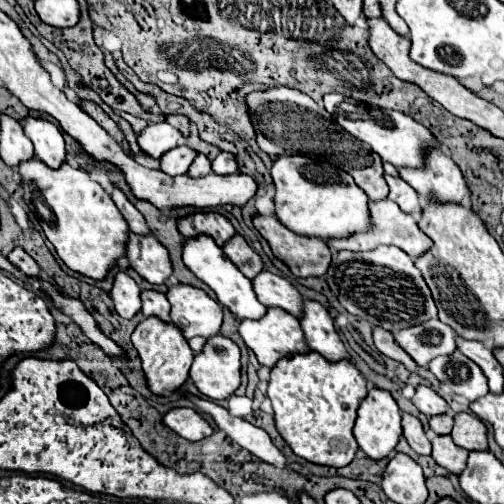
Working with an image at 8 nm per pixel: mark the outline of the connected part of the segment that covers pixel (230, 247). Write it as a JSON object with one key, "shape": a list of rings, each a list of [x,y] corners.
{"shape":[[[236,233],[232,239],[228,239],[228,243],[224,243],[222,249],[224,249],[226,257],[228,257],[232,263],[236,263],[236,267],[238,267],[248,279],[256,277],[256,275],[262,271],[262,259],[260,259],[260,255],[244,241],[242,235]]]}

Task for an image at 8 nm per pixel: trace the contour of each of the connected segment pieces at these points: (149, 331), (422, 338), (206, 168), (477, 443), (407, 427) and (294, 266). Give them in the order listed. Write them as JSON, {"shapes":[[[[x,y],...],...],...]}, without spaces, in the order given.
{"shapes":[[[[148,317],[140,321],[138,327],[134,329],[132,343],[142,359],[142,371],[146,375],[148,387],[156,395],[162,395],[164,391],[176,391],[178,387],[184,385],[194,359],[194,351],[190,349],[182,331],[174,323],[160,323],[160,319],[156,317]]],[[[430,319],[394,333],[398,345],[422,367],[438,355],[452,355],[456,351],[456,337],[456,331],[440,319]]],[[[198,155],[194,159],[190,171],[188,171],[190,177],[204,177],[204,175],[210,175],[210,173],[214,173],[214,171],[212,171],[212,163],[210,163],[210,159],[206,155]]],[[[458,413],[454,415],[454,429],[452,429],[452,439],[456,445],[468,449],[468,451],[482,451],[488,449],[486,441],[486,425],[470,415],[470,413]]],[[[402,413],[402,429],[404,429],[406,441],[418,455],[430,455],[430,441],[422,429],[422,423],[416,417]]],[[[256,215],[254,227],[270,243],[274,255],[282,259],[296,277],[320,277],[330,267],[328,243],[314,237],[296,235],[278,219]]]]}

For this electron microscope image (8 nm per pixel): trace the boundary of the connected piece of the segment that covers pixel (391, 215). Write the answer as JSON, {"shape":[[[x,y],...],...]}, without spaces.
{"shape":[[[384,199],[384,201],[370,201],[370,215],[372,215],[372,229],[370,231],[364,231],[364,233],[354,233],[350,235],[348,239],[330,239],[328,243],[342,251],[342,249],[348,249],[348,251],[370,251],[370,249],[376,249],[380,245],[396,245],[400,247],[402,251],[408,251],[410,257],[418,259],[420,255],[424,255],[424,251],[428,251],[432,247],[432,239],[420,231],[416,219],[404,211],[400,211],[398,203],[392,203],[390,199]]]}

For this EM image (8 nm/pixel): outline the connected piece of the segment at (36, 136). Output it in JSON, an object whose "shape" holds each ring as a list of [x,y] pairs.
{"shape":[[[30,115],[22,119],[22,127],[24,127],[24,133],[28,135],[28,139],[34,143],[36,157],[42,159],[48,167],[58,169],[66,155],[60,129],[46,119],[36,119]]]}

